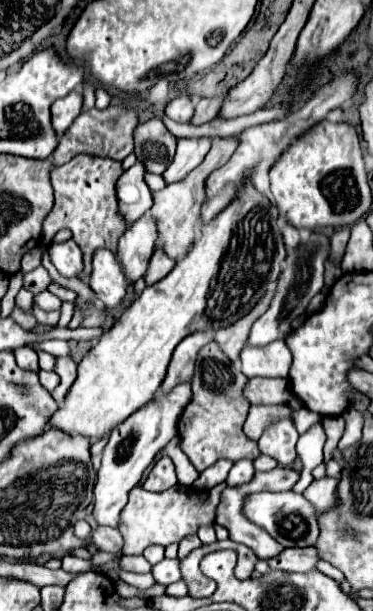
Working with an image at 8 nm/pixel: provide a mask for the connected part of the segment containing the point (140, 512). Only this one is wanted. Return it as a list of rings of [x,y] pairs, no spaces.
[[[175,484],[165,492],[149,492],[141,486],[135,486],[129,492],[129,502],[121,510],[119,532],[125,538],[123,554],[141,554],[151,544],[167,546],[171,542],[181,542],[185,536],[195,534],[199,526],[211,524],[215,520],[215,510],[221,502],[221,492],[227,484],[219,484],[211,490],[195,490],[191,486]]]

